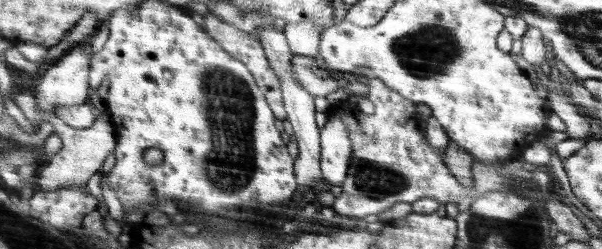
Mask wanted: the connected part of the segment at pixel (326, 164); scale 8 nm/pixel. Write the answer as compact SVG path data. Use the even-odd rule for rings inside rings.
M329 115L320 135L320 169L322 177L332 186L343 184L353 154L353 144L346 125L339 116Z

